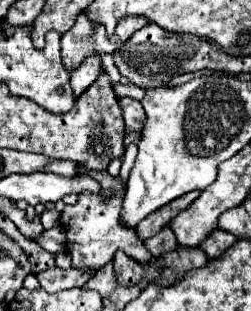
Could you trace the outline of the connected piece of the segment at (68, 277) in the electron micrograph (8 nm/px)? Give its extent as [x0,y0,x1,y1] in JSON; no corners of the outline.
[37,267,93,293]

